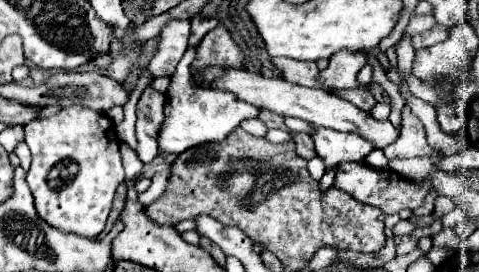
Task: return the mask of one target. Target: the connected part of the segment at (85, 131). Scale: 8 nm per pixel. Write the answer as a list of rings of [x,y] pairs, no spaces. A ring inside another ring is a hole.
[[[63,107],[57,115],[25,125],[25,143],[31,151],[27,185],[39,217],[63,233],[95,239],[111,211],[117,187],[125,181],[119,141],[111,119],[85,107]]]

